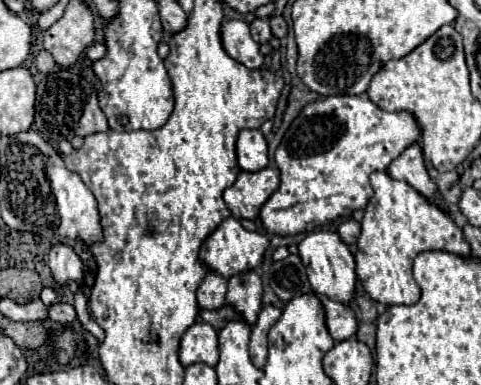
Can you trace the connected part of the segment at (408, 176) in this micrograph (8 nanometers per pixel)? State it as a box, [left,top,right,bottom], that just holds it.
[387,143,447,211]

